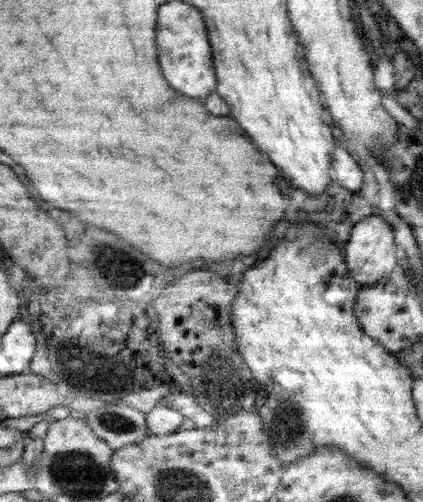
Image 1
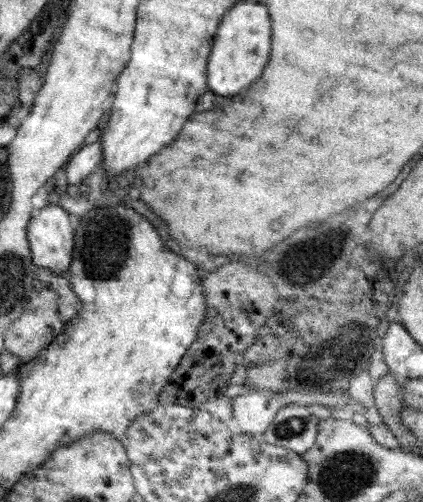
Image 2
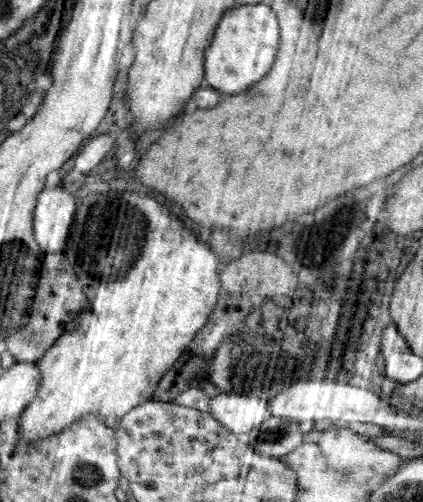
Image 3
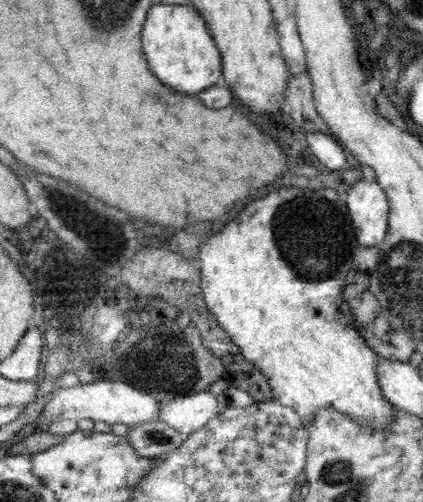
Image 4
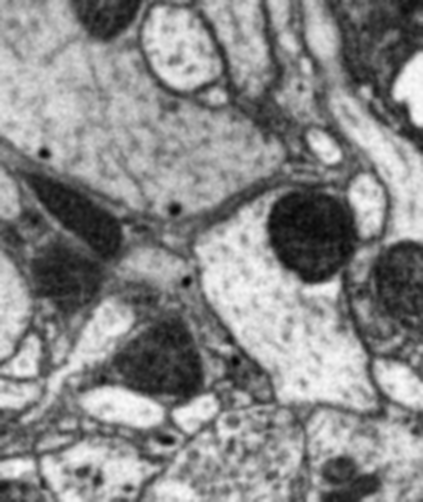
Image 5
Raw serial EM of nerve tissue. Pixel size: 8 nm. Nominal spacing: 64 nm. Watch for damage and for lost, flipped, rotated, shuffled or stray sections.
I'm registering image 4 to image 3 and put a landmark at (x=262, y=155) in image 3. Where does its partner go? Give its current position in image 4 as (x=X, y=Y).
(x=160, y=155)

